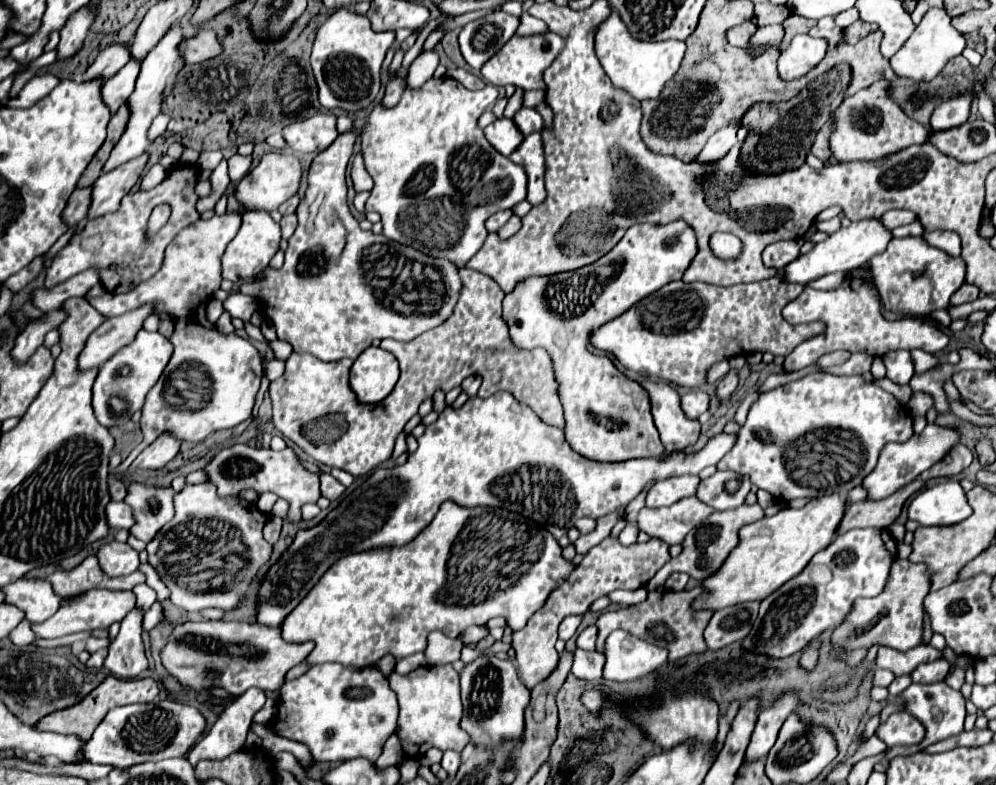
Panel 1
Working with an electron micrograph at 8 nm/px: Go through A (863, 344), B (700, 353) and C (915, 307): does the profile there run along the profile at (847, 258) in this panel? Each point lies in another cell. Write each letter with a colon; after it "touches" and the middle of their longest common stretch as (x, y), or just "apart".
A: touches (856, 268)
B: touches (793, 282)
C: touches (880, 252)

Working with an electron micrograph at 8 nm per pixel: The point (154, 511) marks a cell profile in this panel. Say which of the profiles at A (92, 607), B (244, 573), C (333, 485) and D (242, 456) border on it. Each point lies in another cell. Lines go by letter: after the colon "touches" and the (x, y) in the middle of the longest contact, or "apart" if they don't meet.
A: apart
B: touches (169, 521)
C: apart
D: apart

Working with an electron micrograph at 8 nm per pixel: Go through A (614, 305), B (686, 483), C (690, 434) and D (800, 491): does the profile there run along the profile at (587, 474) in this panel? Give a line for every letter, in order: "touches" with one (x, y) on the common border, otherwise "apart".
A: touches (604, 461)
B: touches (676, 476)
C: touches (674, 450)
D: touches (729, 449)

